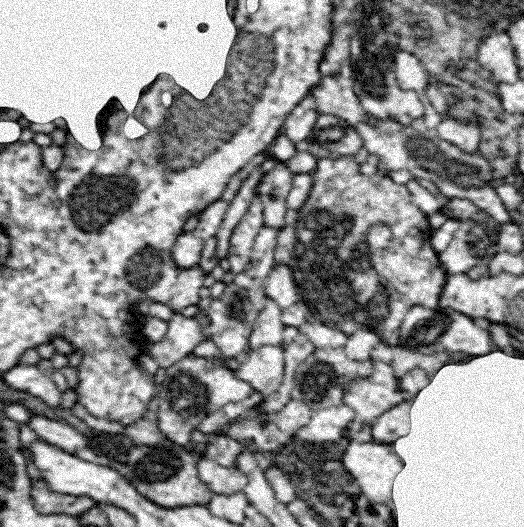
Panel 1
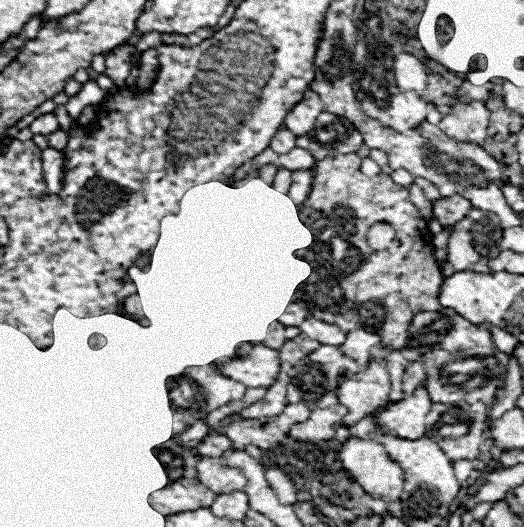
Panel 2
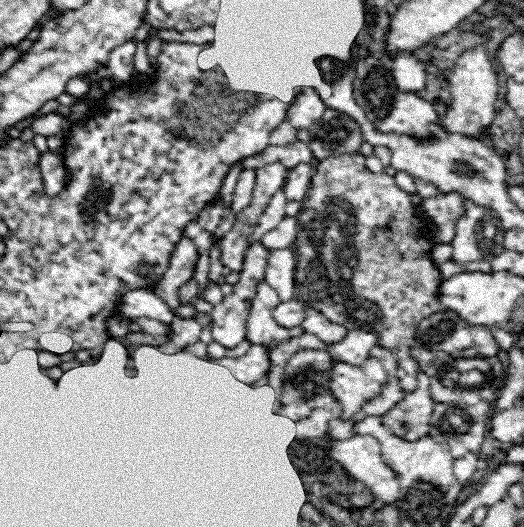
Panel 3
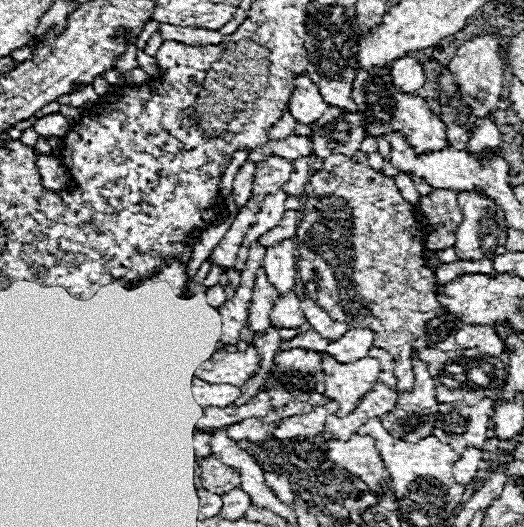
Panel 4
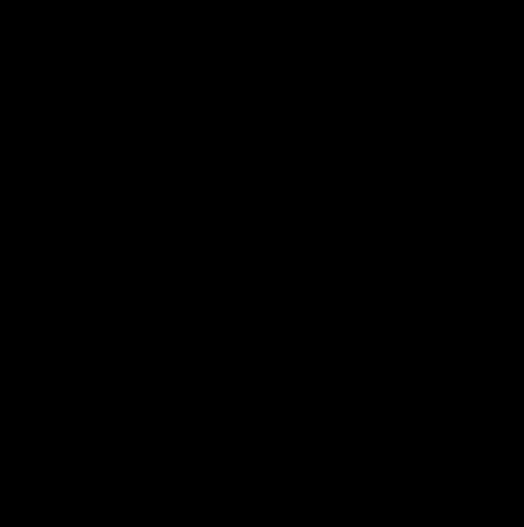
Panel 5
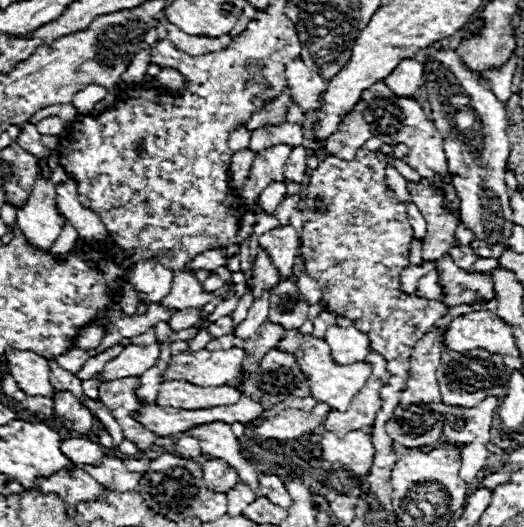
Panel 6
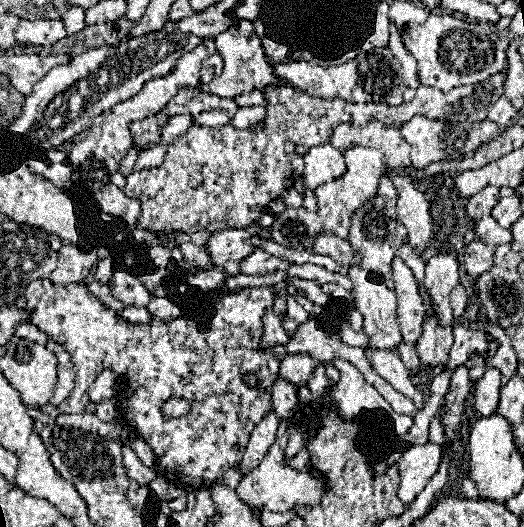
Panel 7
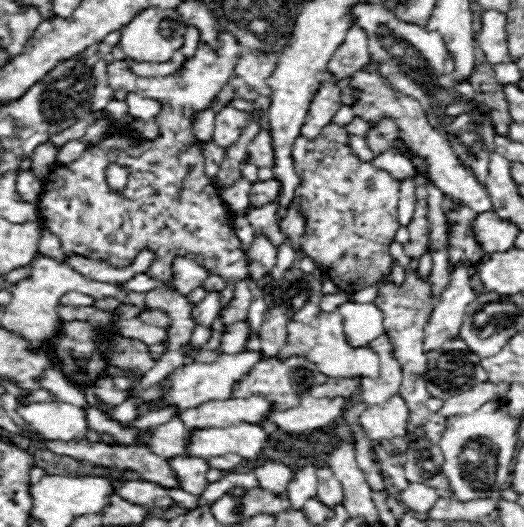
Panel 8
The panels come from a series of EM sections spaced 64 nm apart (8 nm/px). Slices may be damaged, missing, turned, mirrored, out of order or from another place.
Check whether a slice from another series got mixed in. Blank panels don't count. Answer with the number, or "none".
none

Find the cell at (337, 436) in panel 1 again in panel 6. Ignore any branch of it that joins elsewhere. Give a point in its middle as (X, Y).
(288, 425)

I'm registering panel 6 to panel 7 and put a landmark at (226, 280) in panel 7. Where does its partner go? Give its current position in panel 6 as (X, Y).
(254, 225)

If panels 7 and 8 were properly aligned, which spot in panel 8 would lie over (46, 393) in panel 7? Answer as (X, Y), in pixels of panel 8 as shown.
(127, 51)

